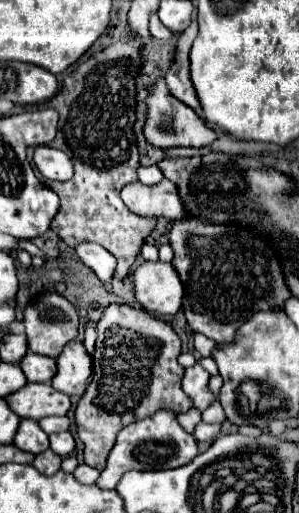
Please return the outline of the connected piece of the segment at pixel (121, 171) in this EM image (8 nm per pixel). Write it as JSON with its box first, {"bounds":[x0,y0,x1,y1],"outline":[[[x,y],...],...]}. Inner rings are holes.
{"bounds":[47,43,157,279],"outline":[[[115,43],[97,57],[91,57],[85,65],[77,65],[63,79],[61,91],[55,99],[47,101],[47,107],[57,107],[59,111],[59,133],[49,145],[75,159],[75,177],[69,183],[47,181],[47,187],[59,195],[59,211],[51,221],[51,229],[69,247],[89,241],[99,243],[113,253],[117,257],[117,279],[129,275],[145,237],[151,235],[157,223],[157,219],[131,213],[119,197],[123,185],[137,181],[139,151],[133,133],[137,73],[139,47]]]}

